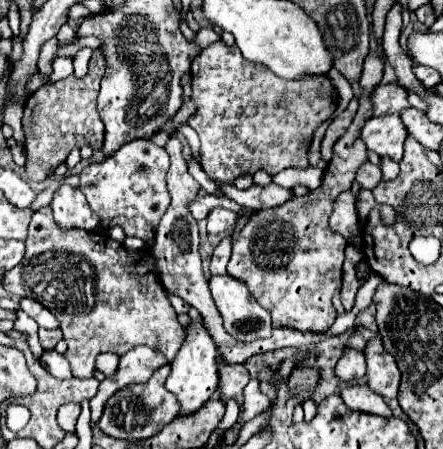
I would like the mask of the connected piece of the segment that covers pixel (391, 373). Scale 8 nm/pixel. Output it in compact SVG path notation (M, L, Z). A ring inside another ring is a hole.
M379 336L367 342L365 358L367 358L367 386L383 398L395 398L401 372L393 356L385 350Z

